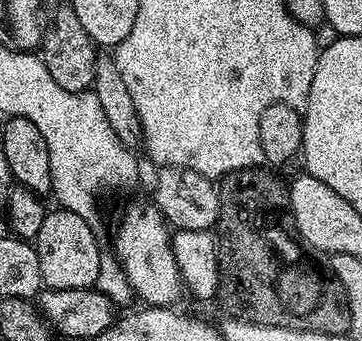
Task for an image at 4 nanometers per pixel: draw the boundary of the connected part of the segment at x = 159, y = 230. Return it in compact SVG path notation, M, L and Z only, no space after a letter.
M153 202L136 203L124 217L116 237L115 254L125 269L131 290L154 309L166 309L184 295L182 268L174 256L172 231L160 208Z

